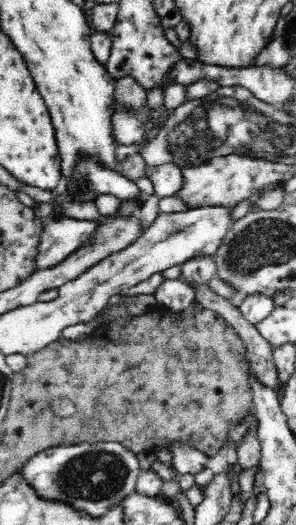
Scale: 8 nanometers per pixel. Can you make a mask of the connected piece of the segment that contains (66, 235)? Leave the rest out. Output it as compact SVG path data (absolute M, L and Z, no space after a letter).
M49 218L45 221L35 254L35 271L51 270L82 247L95 230L95 222L75 218Z

